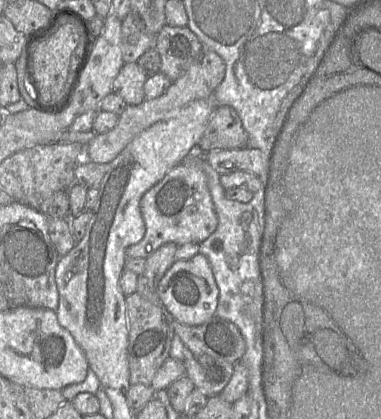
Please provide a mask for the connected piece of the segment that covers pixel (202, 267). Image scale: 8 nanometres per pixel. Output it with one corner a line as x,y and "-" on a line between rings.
197,253
187,260
178,260
170,266
160,280
157,293
160,304
172,319
189,326
198,326
215,315
219,288
207,258

